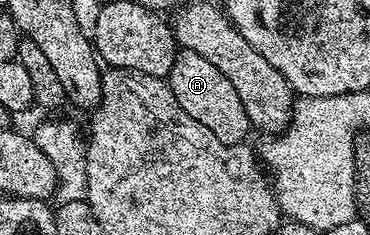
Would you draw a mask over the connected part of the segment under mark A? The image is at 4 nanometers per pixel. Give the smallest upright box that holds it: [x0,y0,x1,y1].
[167,50,251,143]

